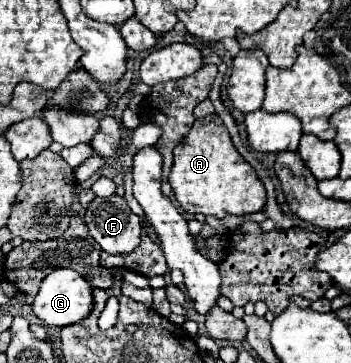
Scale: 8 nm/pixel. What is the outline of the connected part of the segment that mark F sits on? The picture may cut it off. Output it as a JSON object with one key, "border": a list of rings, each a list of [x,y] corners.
{"border":[[[111,196],[111,198],[95,198],[89,208],[85,210],[85,224],[93,236],[93,240],[109,254],[129,254],[141,242],[141,228],[139,216],[131,212],[125,198]]]}

